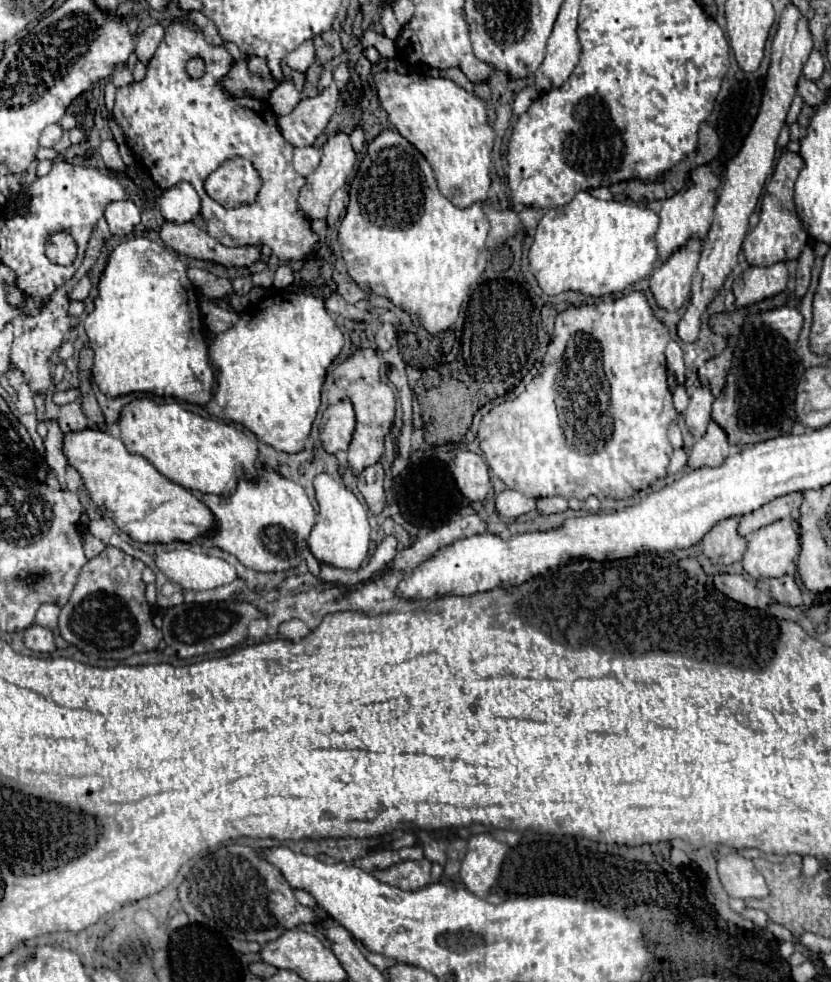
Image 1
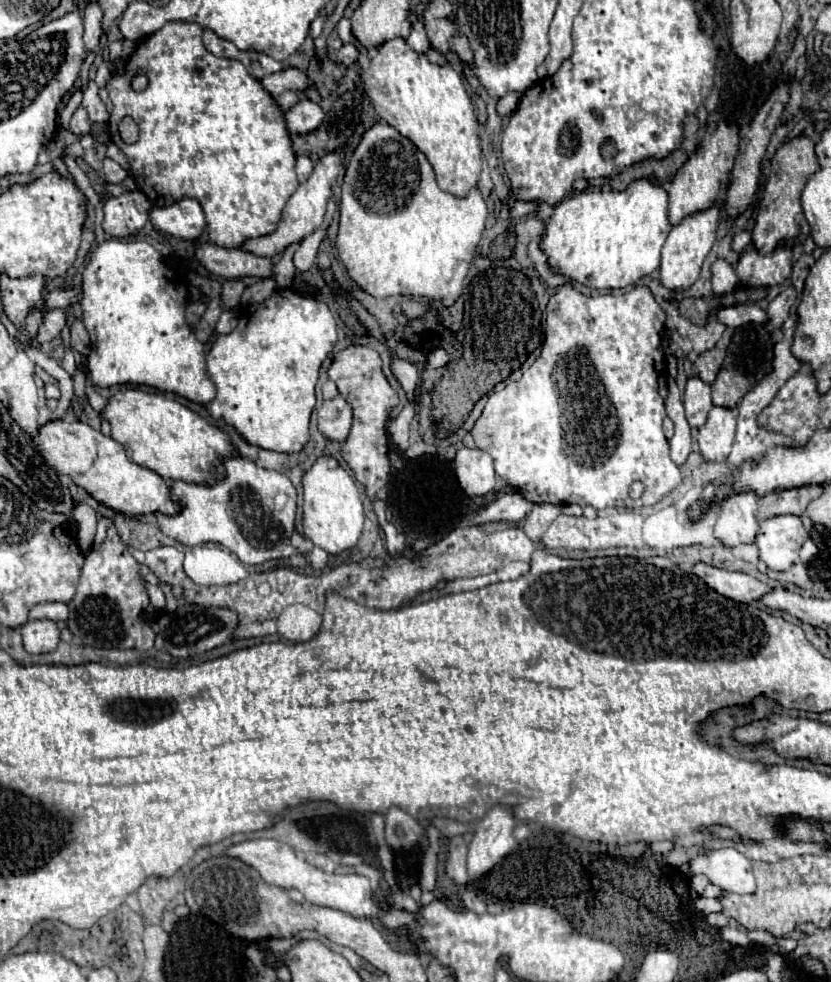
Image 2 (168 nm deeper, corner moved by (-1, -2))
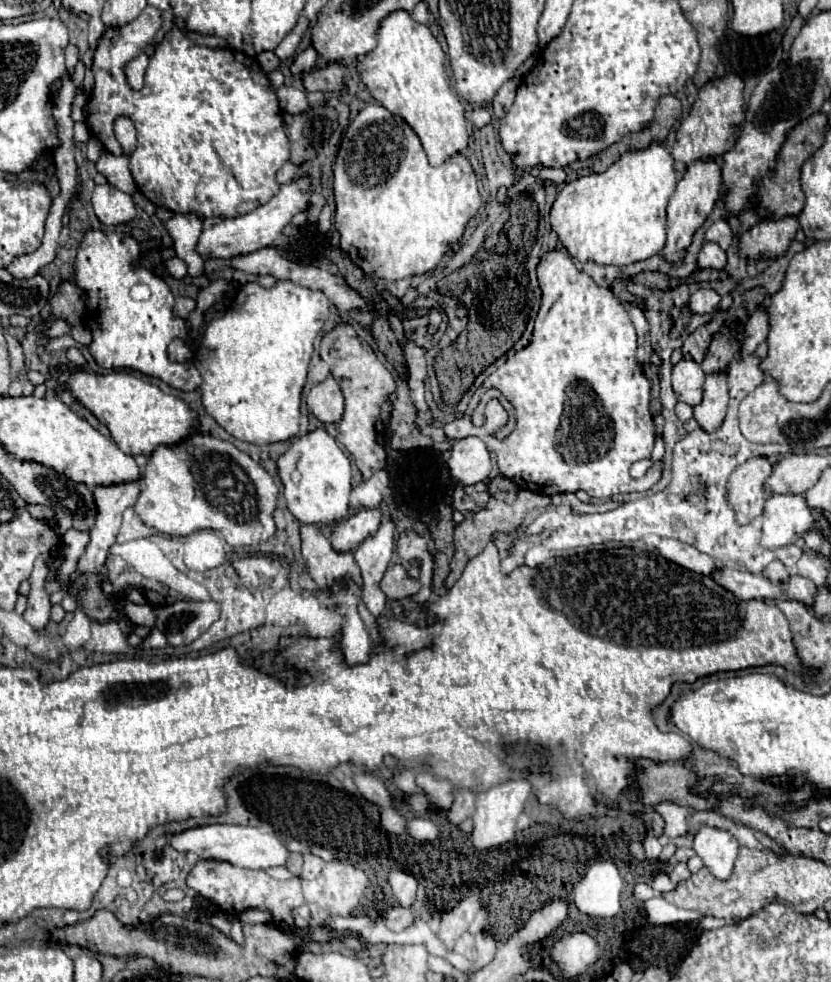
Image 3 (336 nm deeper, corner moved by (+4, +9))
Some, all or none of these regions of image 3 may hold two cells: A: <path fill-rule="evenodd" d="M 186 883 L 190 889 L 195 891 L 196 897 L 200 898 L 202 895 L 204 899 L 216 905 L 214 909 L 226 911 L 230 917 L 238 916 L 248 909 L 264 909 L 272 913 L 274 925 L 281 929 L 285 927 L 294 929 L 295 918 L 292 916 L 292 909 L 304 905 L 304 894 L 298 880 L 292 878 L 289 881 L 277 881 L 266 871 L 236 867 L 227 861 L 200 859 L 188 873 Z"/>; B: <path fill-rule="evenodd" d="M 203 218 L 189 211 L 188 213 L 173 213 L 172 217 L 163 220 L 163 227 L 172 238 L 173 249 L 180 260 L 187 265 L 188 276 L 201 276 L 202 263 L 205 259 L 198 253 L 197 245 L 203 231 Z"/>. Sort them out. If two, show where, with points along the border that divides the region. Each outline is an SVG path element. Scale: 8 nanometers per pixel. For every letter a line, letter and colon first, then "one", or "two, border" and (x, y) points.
A: one
B: one

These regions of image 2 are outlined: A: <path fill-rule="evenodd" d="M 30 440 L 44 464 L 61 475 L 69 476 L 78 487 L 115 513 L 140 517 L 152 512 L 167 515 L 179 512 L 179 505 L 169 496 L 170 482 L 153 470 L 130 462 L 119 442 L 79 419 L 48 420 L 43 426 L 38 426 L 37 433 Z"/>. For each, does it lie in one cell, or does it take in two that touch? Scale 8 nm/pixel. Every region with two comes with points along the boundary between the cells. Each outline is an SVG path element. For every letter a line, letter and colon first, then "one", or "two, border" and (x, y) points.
A: one

